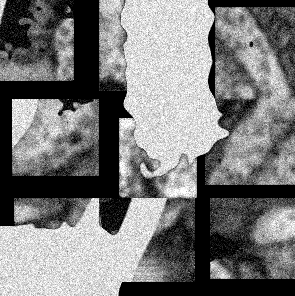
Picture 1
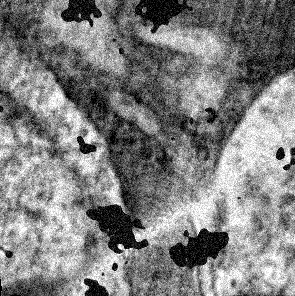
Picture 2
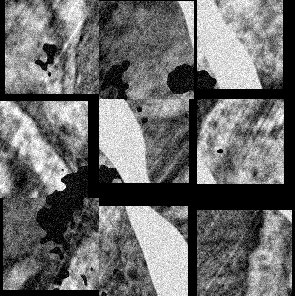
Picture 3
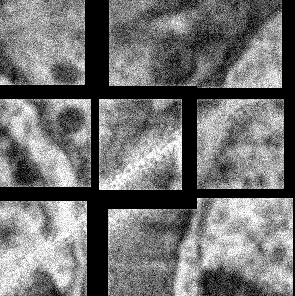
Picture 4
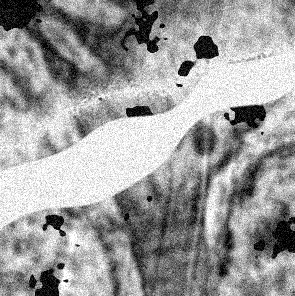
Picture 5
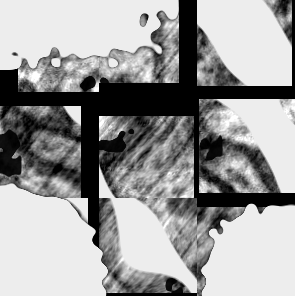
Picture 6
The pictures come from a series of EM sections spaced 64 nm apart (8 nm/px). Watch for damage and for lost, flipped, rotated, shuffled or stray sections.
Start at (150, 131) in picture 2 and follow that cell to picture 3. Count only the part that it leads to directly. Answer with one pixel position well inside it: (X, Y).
(17, 277)

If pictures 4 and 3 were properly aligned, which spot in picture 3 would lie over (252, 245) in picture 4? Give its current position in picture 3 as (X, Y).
(248, 34)

